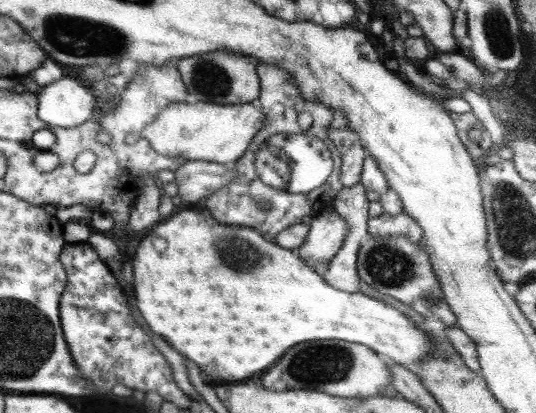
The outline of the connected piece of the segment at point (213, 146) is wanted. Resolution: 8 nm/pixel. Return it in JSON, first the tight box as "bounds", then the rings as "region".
{"bounds":[140,100,265,164],"region":[[[187,100],[169,103],[159,111],[152,123],[140,132],[148,140],[150,147],[160,155],[179,157],[185,160],[200,160],[217,164],[234,163],[254,139],[254,136],[265,124],[265,115],[256,101],[214,105],[214,103]]]}

